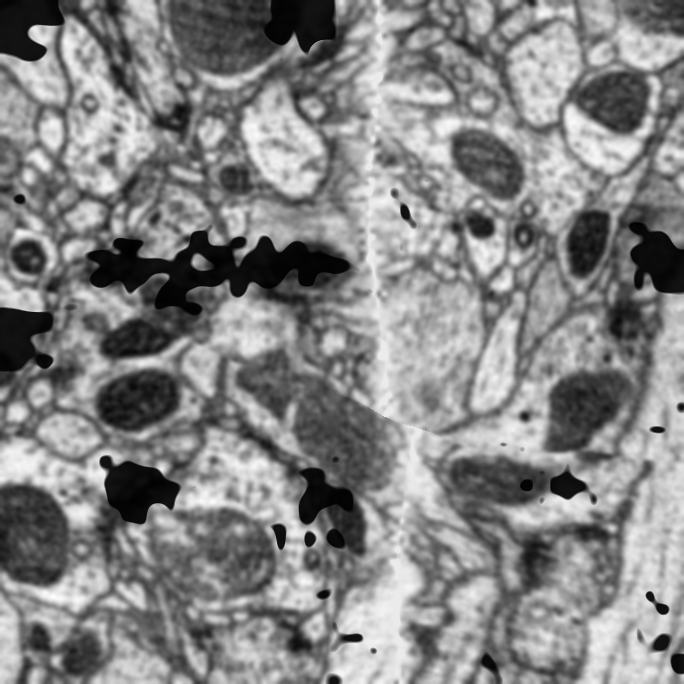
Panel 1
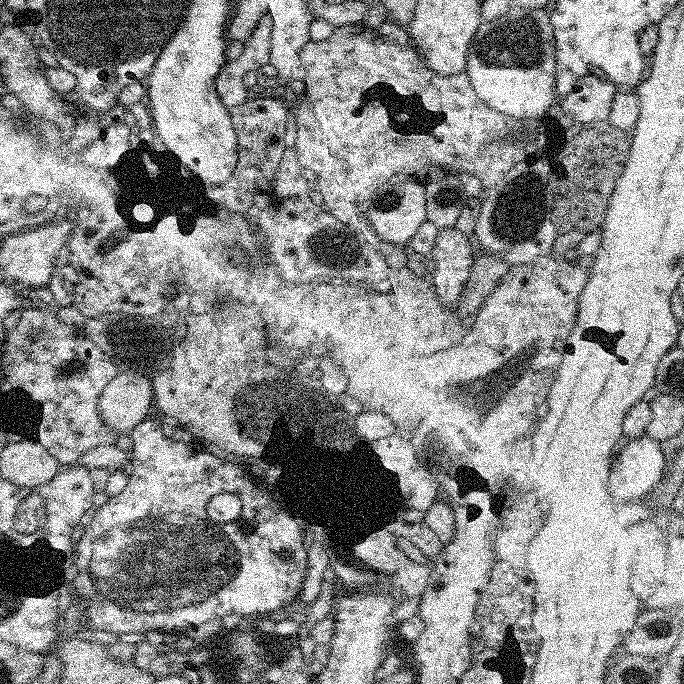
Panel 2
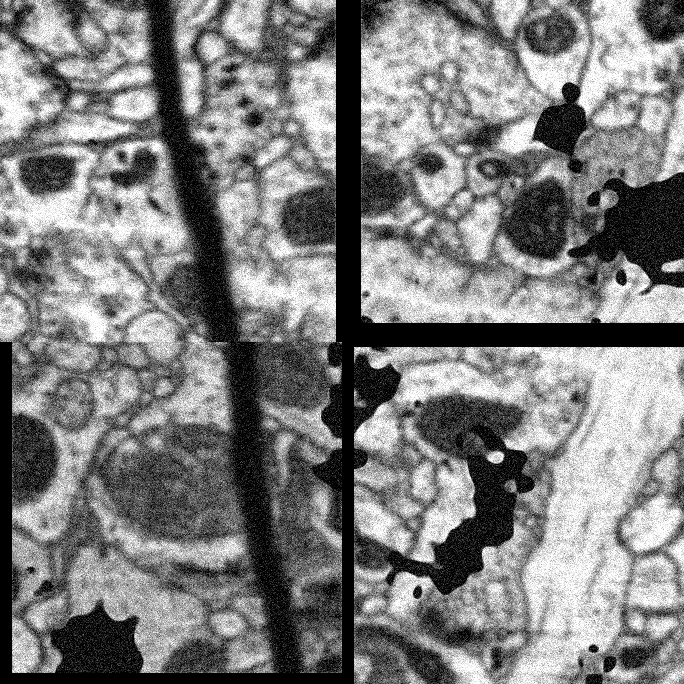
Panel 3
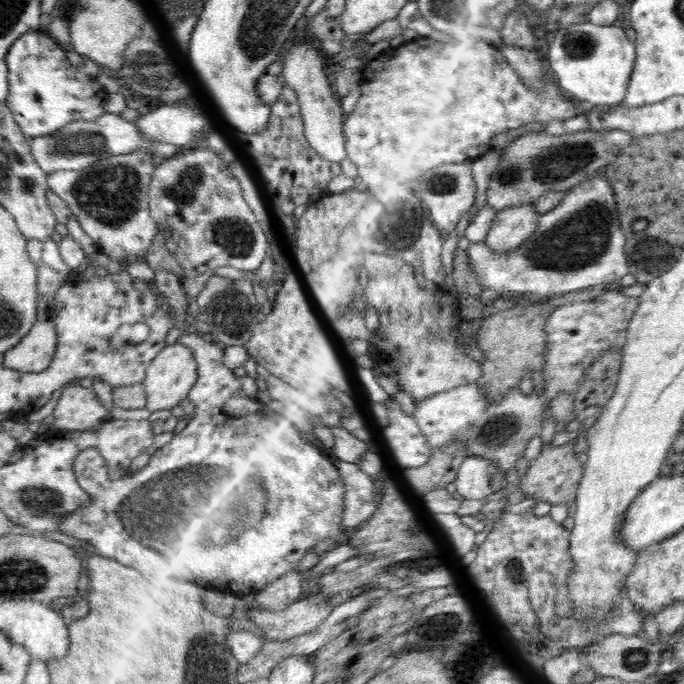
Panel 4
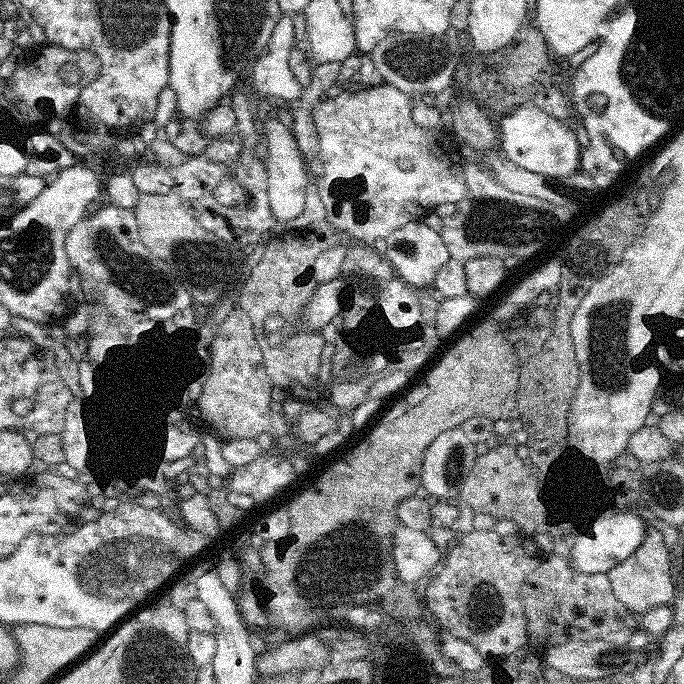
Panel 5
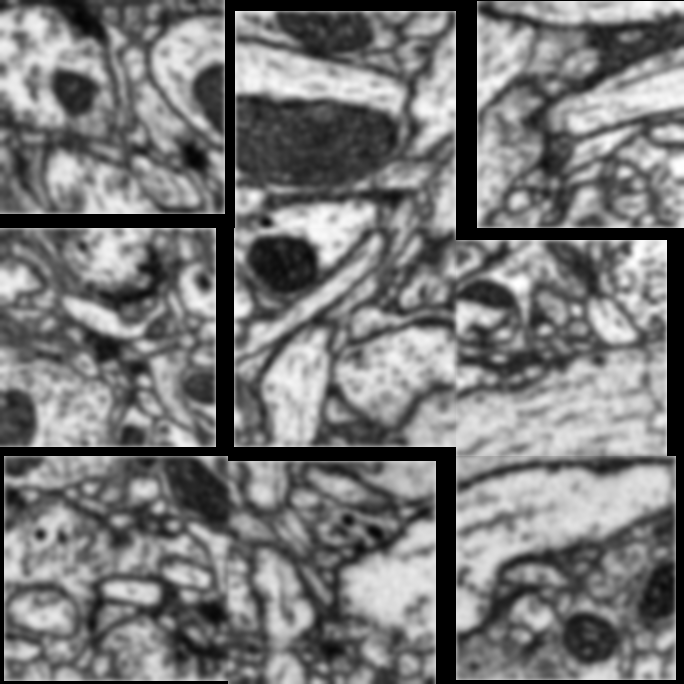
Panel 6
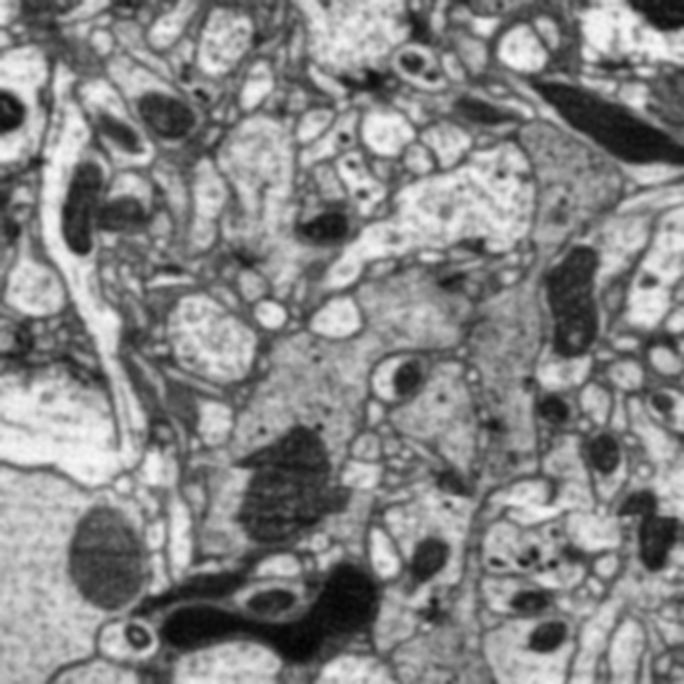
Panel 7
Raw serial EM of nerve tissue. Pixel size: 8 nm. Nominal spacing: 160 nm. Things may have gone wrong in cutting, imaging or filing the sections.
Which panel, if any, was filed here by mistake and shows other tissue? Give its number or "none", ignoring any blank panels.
6

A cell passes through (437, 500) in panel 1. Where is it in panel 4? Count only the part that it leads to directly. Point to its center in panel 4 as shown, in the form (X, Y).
(403, 447)

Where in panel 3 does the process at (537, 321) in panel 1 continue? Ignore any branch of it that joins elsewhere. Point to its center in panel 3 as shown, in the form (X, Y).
(488, 293)

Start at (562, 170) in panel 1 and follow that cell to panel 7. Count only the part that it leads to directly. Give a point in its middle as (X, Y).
(350, 31)

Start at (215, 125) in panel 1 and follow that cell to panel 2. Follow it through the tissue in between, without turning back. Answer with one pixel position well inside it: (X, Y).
(110, 149)

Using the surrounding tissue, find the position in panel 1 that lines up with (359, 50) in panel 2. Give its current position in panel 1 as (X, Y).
(457, 64)

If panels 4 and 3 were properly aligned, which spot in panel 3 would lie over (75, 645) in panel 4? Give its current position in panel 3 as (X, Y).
(42, 651)

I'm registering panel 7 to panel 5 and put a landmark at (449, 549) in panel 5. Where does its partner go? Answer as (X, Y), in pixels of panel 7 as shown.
(381, 476)

